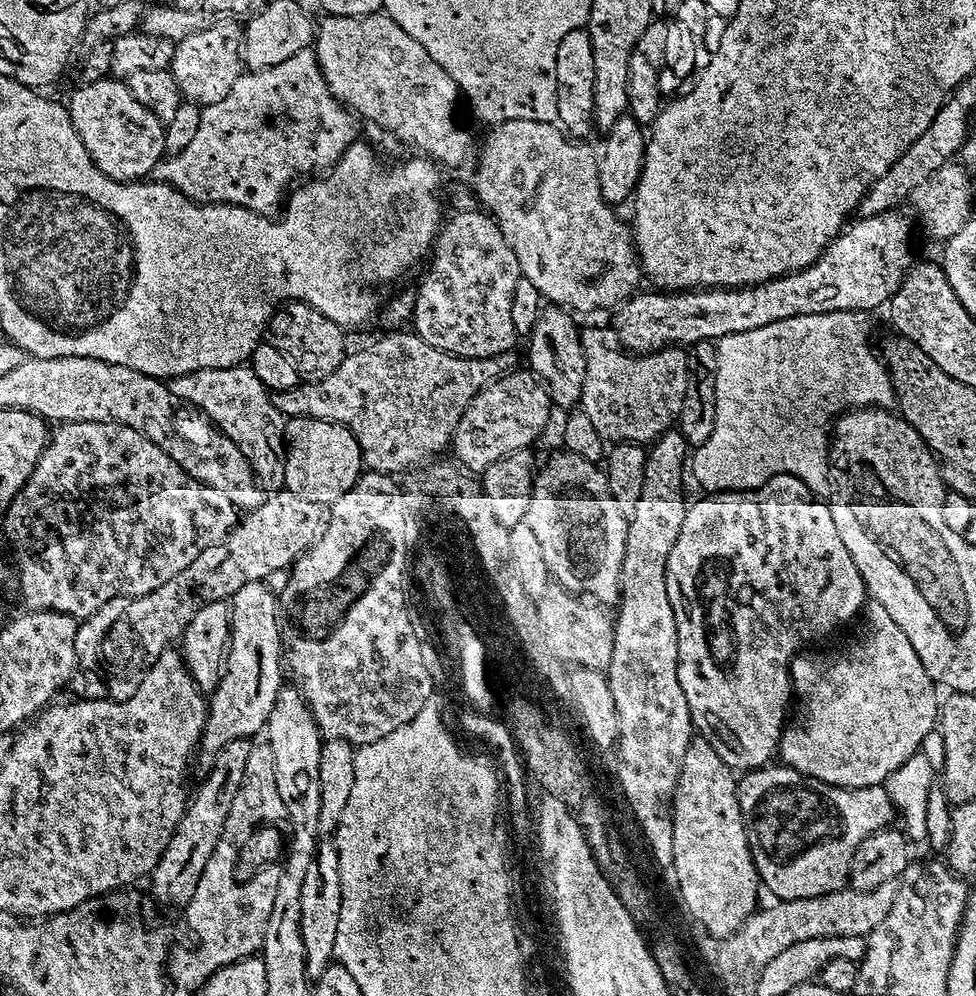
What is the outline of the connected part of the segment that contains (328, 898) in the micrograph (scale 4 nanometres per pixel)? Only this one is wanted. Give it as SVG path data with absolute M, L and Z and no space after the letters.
M324 838L316 845L314 858L302 881L300 930L302 947L306 953L306 970L309 979L315 980L333 963L334 938L338 938L338 918L342 914L342 882L338 878L338 850L331 839Z

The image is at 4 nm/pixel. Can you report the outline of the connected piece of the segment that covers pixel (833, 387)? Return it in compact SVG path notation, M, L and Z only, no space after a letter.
M827 312L826 314L802 314L798 318L782 318L782 322L770 322L770 326L758 326L758 330L746 330L738 334L724 336L715 341L716 345L716 417L714 418L714 434L704 444L699 445L691 453L690 468L692 464L692 476L700 480L705 493L713 493L715 490L726 492L743 492L754 488L760 488L764 481L771 476L792 472L797 478L804 481L806 487L813 490L828 488L830 484L830 425L834 418L849 410L875 409L884 410L893 403L891 378L888 377L888 369L883 359L874 349L868 345L868 335L872 332L872 324L869 313L866 312Z

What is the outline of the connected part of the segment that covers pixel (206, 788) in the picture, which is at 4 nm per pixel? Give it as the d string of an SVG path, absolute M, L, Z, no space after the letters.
M251 739L235 740L222 746L222 750L211 757L212 769L205 774L200 789L193 796L191 793L170 842L166 842L166 850L162 850L162 858L158 858L150 874L152 896L162 907L180 910L190 902L190 898L194 898L198 878L202 878L202 870L206 870L206 862L210 862L210 854L214 854L214 846L218 846L224 836L230 802L234 802L234 794L238 794L238 786L242 786L242 773L246 771L252 745Z

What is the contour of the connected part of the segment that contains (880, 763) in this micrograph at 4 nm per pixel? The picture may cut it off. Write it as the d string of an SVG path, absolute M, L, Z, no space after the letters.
M869 599L867 601L862 616L863 619L868 619L868 629L865 630L864 637L857 644L850 645L845 652L808 650L803 654L797 654L792 659L792 690L798 704L800 700L800 709L797 712L795 709L794 712L794 716L797 716L796 724L789 723L780 735L780 747L778 749L779 759L784 759L781 761L787 767L798 770L802 776L812 776L815 780L821 780L827 784L836 784L840 788L869 788L875 784L883 785L888 775L902 766L912 755L919 753L922 740L938 724L937 689L926 674L918 654L914 654L914 646L910 646L910 638L906 638L906 634L902 634L902 630L898 630L894 618L890 618L890 614L886 614L886 606L882 606L877 600Z

